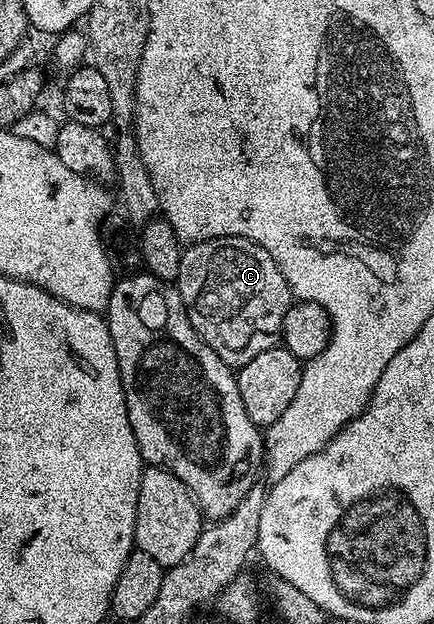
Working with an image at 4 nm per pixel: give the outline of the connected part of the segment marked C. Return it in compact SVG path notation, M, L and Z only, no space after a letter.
M244 237L191 243L180 257L176 286L198 336L232 369L252 361L264 349L279 346L279 332L292 296L284 273L260 245Z

